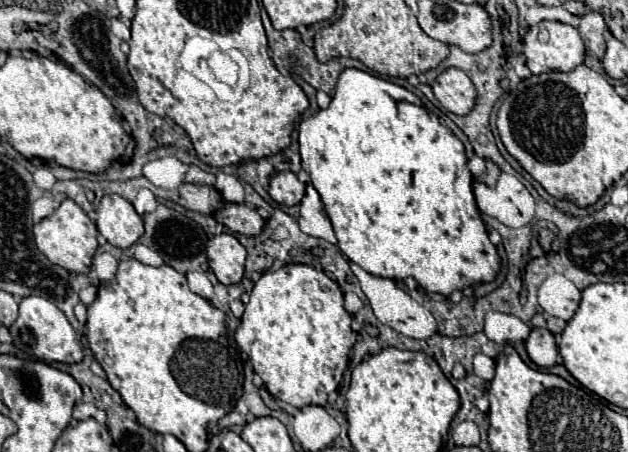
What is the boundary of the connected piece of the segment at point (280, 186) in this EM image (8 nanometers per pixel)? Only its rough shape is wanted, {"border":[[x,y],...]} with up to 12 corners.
{"border":[[294,172],[270,176],[268,194],[282,206],[296,206],[304,184]]}

